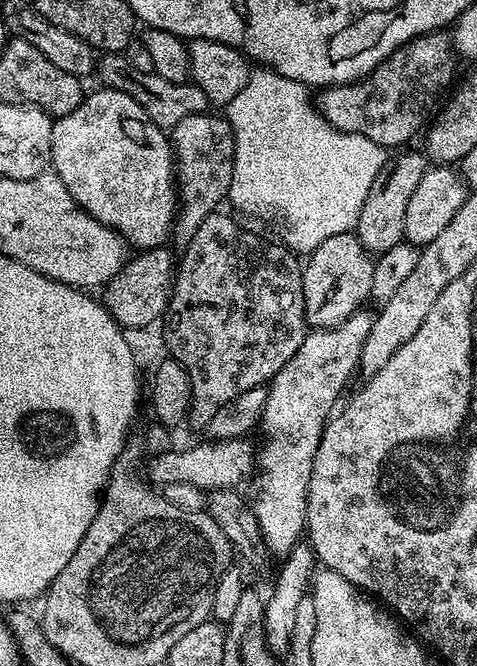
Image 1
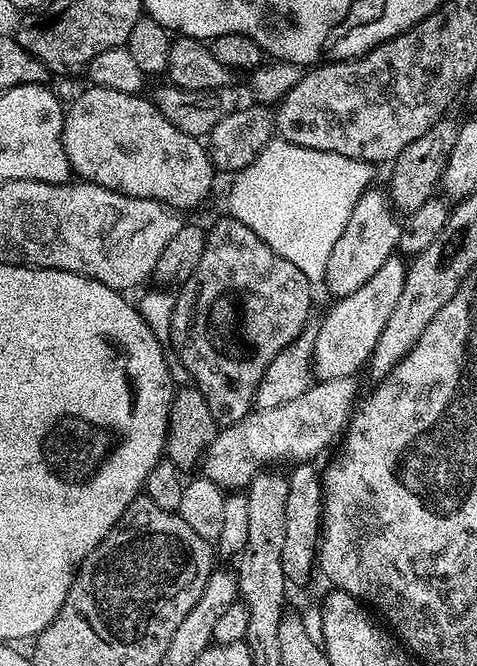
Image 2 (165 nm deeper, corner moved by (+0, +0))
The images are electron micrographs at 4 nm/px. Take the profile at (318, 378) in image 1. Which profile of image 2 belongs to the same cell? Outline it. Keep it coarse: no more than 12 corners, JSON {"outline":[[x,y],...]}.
{"outline":[[394,254],[316,329],[317,381],[356,376],[390,319],[408,264]]}

